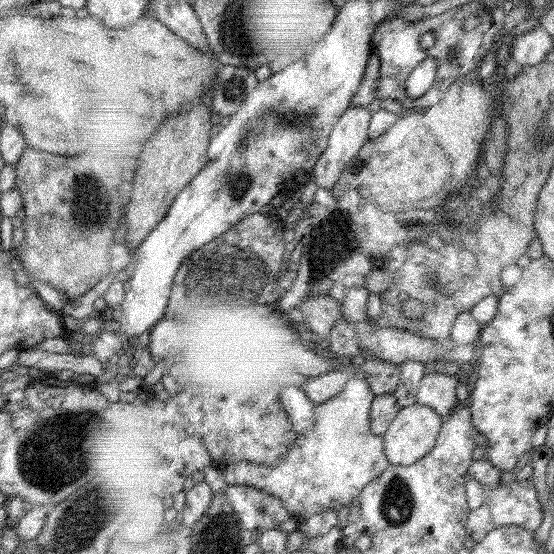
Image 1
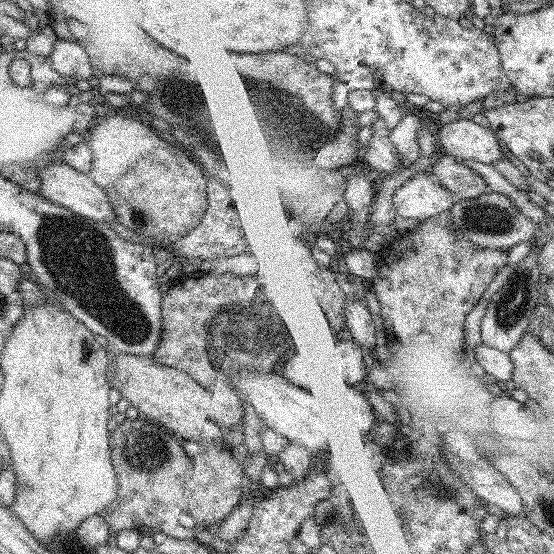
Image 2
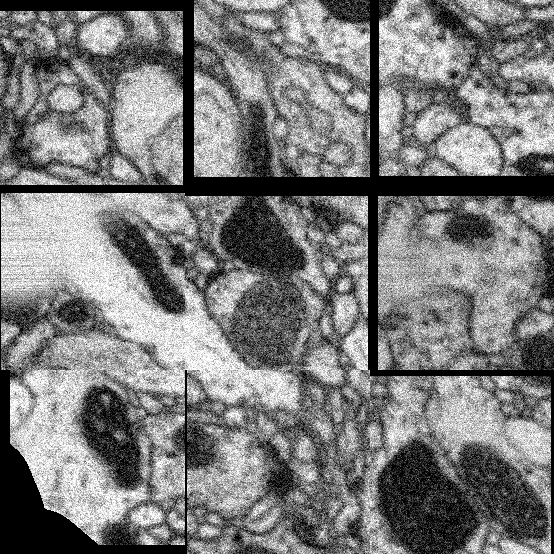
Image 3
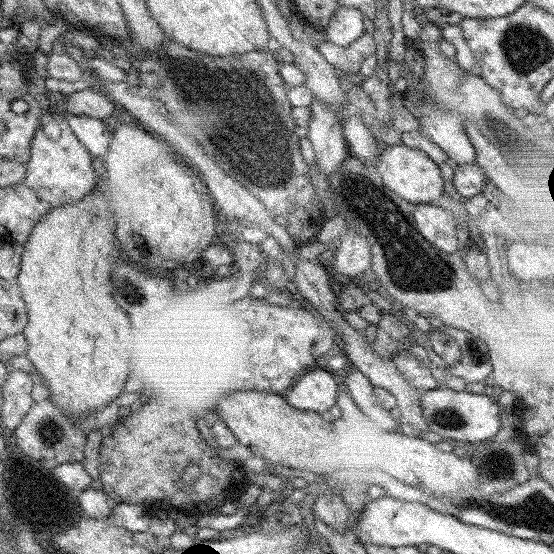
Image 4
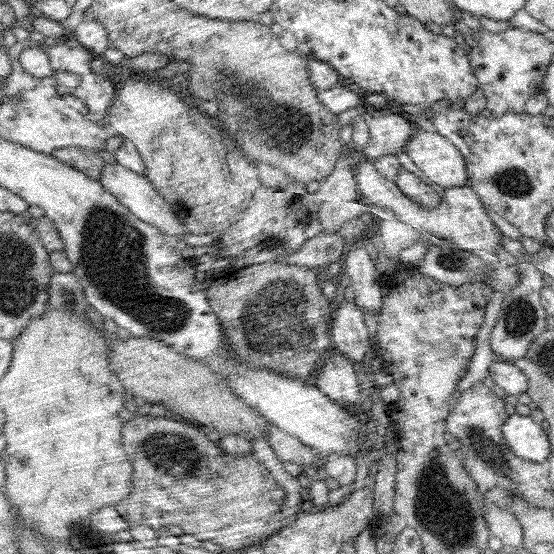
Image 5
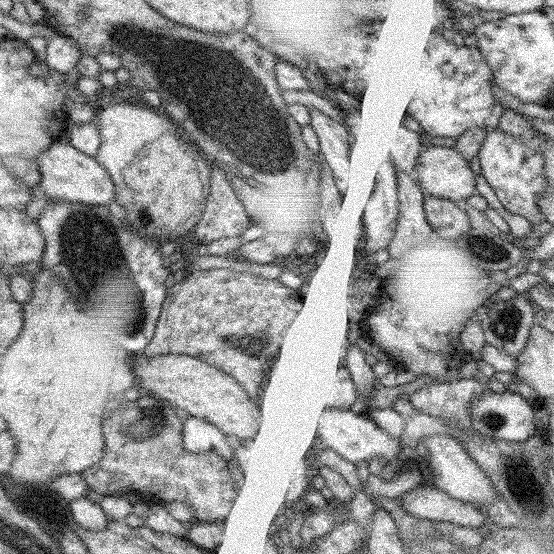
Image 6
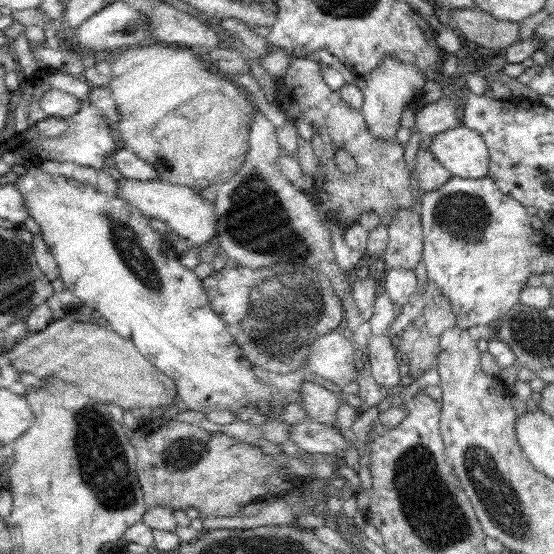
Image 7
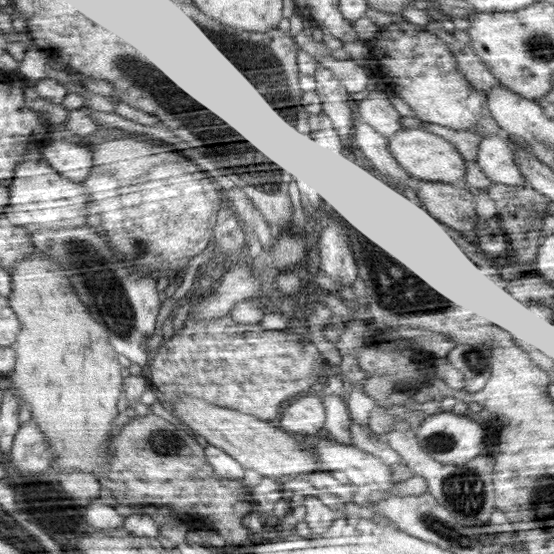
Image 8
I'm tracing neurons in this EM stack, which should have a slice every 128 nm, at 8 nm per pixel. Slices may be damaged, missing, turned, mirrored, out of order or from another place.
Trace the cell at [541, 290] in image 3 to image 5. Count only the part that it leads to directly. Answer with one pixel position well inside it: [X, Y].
[465, 221]

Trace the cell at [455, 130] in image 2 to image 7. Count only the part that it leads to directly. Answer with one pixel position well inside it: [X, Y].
[462, 151]

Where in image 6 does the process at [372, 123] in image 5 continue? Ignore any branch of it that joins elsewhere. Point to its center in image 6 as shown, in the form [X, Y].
[381, 210]

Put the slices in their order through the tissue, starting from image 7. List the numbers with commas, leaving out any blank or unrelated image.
7, 3, 1, 5, 2, 6, 8, 4

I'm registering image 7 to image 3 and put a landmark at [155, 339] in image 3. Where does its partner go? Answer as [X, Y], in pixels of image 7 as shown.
[149, 337]

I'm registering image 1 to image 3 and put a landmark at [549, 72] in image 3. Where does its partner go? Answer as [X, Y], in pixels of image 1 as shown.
[487, 507]

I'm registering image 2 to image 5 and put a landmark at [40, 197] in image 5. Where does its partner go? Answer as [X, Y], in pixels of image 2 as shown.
[0, 216]

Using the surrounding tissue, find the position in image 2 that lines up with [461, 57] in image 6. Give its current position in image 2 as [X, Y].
[468, 46]

